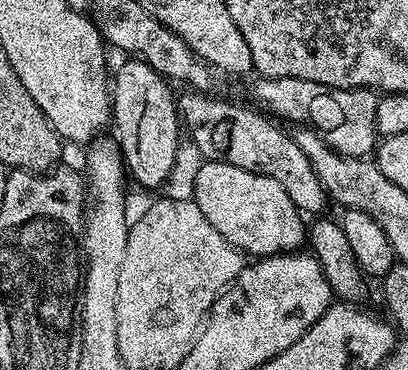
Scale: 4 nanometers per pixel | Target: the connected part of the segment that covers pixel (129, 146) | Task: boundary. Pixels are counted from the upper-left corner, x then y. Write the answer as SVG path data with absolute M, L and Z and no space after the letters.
M124 60L120 67L115 67L114 77L110 82L112 91L112 120L111 125L116 126L115 141L120 148L120 154L124 157L124 165L127 173L140 186L160 186L172 174L176 166L176 157L180 154L180 134L182 138L182 123L178 113L178 102L172 98L173 87L169 79L163 76L150 64L141 60Z

